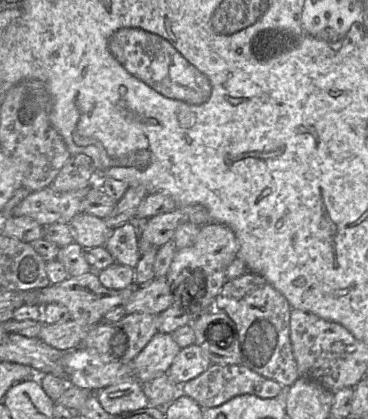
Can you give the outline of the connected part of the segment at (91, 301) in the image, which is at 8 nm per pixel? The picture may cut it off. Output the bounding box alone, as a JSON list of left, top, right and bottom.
[24,272,139,325]

